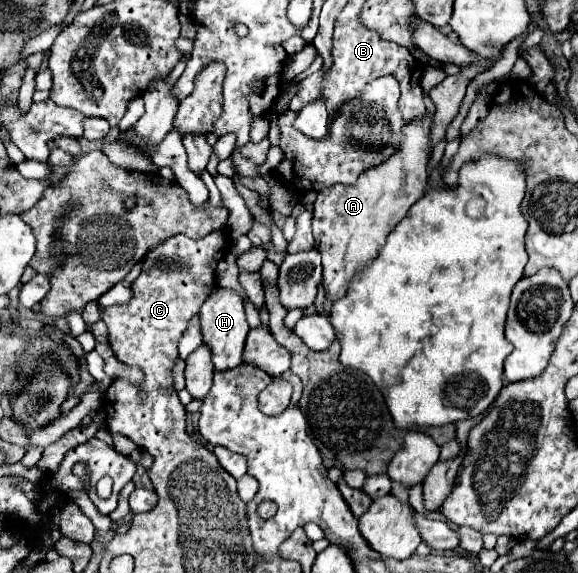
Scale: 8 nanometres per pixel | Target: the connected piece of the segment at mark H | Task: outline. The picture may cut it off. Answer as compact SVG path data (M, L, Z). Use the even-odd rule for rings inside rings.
M217 288L211 298L205 300L205 304L199 310L199 324L201 324L201 336L203 344L211 350L211 362L215 370L229 370L239 364L243 364L243 342L247 338L249 324L245 320L243 300L235 290L229 288Z

